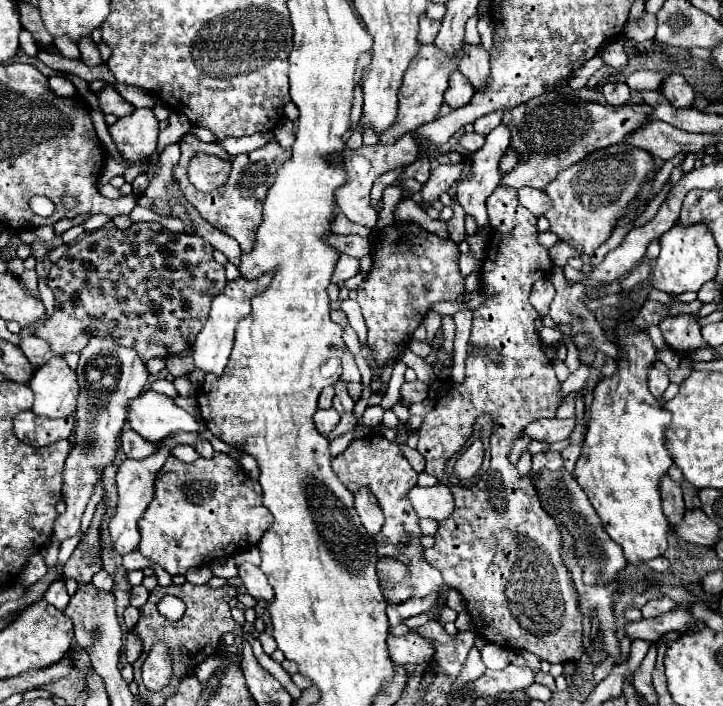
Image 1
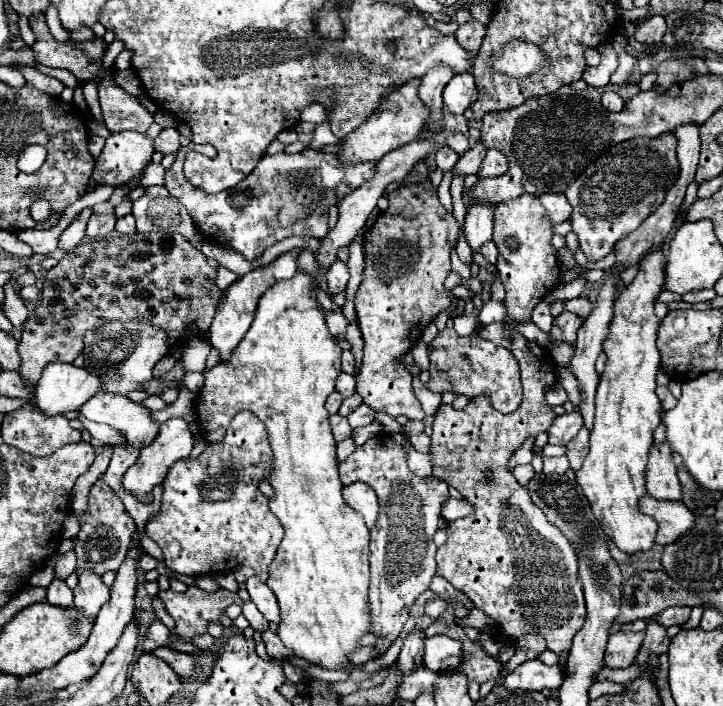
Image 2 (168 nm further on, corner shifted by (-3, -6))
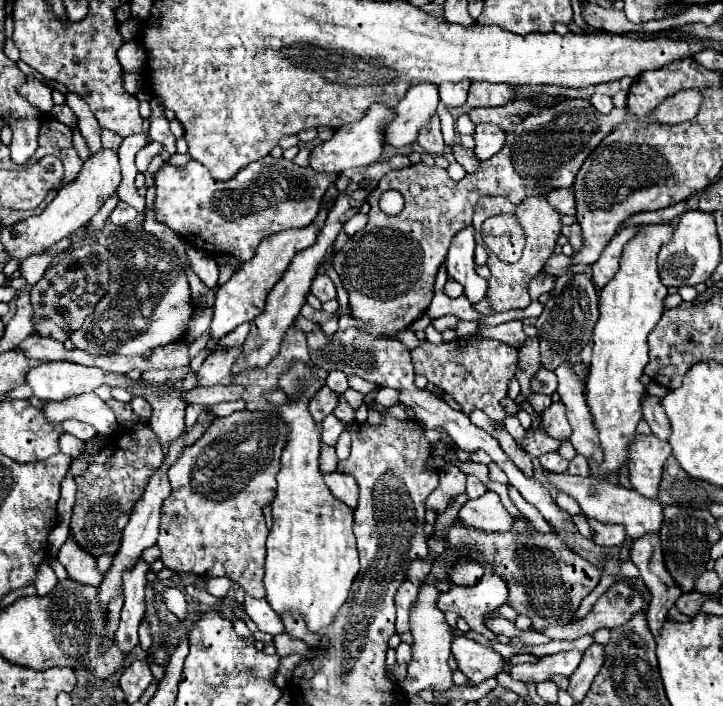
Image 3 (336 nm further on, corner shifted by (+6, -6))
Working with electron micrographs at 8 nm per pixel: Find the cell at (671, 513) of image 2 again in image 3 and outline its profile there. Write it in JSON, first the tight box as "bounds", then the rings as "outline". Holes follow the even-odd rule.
{"bounds":[548,474,664,540],"outline":[[[548,474],[550,484],[554,484],[558,490],[570,494],[572,498],[578,500],[582,514],[586,514],[588,518],[596,518],[600,522],[606,524],[622,524],[626,526],[626,532],[632,540],[642,538],[644,534],[652,534],[658,532],[664,520],[664,504],[658,500],[650,500],[640,496],[636,490],[624,488],[624,486],[616,486],[610,482],[590,482],[590,478],[582,478],[582,476],[570,476],[570,474]]]}

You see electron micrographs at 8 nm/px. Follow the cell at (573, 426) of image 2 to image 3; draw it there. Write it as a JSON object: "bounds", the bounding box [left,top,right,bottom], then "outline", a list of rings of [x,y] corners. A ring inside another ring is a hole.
{"bounds":[542,402,572,440],"outline":[[[554,402],[550,408],[546,408],[542,412],[542,430],[556,440],[570,438],[572,430],[570,430],[570,424],[566,418],[566,408],[562,406],[562,402]]]}

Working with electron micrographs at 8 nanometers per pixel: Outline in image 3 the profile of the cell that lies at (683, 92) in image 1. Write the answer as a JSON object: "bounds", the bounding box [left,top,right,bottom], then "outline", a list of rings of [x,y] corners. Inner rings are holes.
{"bounds":[592,226,640,288],"outline":[[[628,226],[624,228],[620,234],[616,234],[610,244],[604,248],[602,256],[598,258],[598,262],[592,266],[592,280],[596,282],[598,288],[606,286],[614,274],[618,272],[618,262],[620,262],[620,256],[622,256],[622,250],[626,246],[628,240],[632,240],[636,234],[638,234],[640,226]]]}

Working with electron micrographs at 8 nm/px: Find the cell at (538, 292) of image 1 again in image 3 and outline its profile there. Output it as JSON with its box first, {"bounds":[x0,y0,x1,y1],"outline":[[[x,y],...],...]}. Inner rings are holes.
{"bounds":[516,338,540,396],"outline":[[[526,338],[524,346],[520,348],[520,360],[518,360],[518,372],[516,378],[520,382],[521,393],[525,396],[531,394],[530,380],[540,368],[540,352],[538,352],[538,340]]]}

